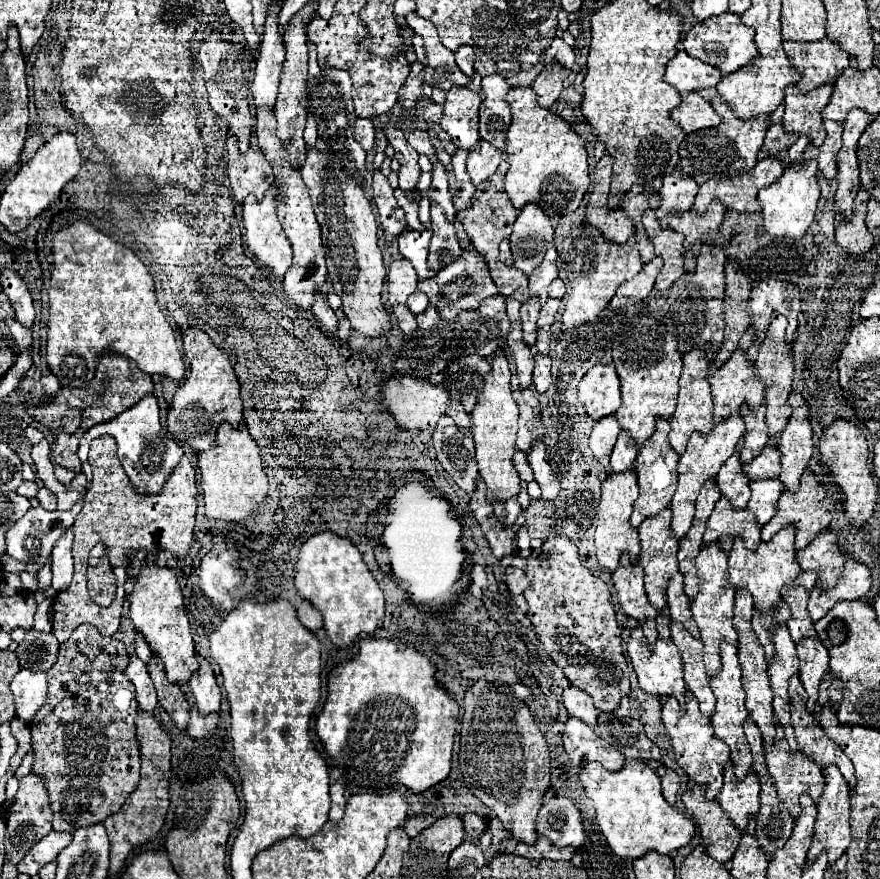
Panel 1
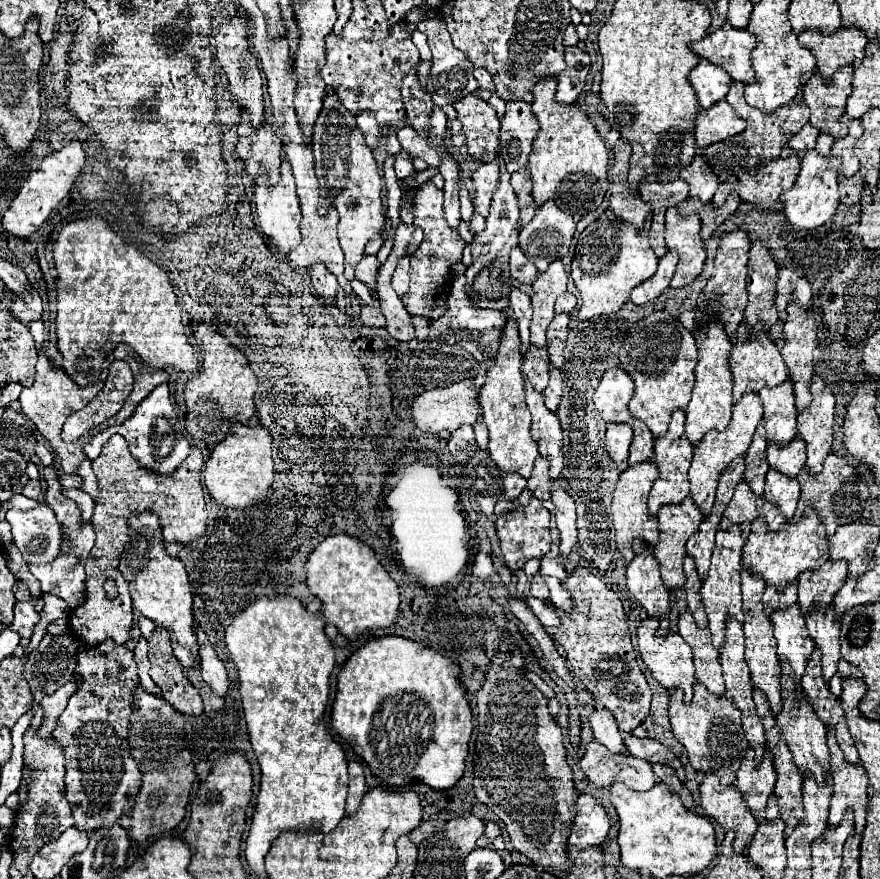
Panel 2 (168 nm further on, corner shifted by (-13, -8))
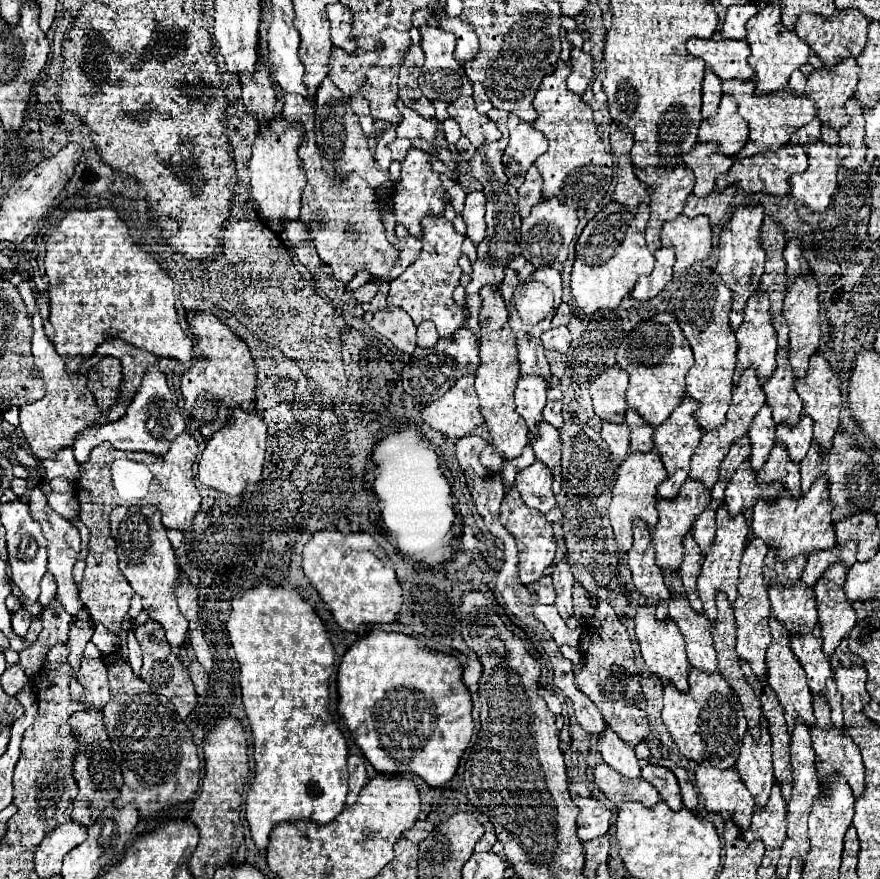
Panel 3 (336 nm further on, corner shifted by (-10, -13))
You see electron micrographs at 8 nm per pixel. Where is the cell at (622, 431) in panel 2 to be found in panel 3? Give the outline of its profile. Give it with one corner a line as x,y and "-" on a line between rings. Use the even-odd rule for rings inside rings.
604,421
602,435
612,455
616,455
616,459
624,459
628,455
628,425
626,423

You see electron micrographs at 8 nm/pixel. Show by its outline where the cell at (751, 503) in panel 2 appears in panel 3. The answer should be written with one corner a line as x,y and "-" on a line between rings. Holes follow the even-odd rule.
750,459
742,461
732,475
732,479
726,485
726,505
730,515
744,513
746,509
752,509
760,499
772,501
780,491
784,489
782,483
772,485
760,485
756,479
754,469
750,467

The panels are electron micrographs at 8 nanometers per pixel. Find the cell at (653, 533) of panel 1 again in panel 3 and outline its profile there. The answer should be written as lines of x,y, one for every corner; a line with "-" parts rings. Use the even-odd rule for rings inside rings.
688,477
680,489
680,493
674,499
658,499
656,509
658,509
658,525
652,531
652,543
656,549
656,563
662,569
670,569
670,571
678,571
680,563
682,563
682,555
684,555
684,547
682,547
682,537
690,531
694,519
704,511
704,507
710,503
710,489
704,487
700,481

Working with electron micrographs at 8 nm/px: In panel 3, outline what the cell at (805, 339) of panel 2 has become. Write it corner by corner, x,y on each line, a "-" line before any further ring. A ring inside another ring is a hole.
806,273
806,275
798,275
794,279
794,283
788,287
786,299
784,299
784,317
788,321
790,327
790,363
794,367
794,373
800,377
806,367
808,367
808,359
812,353
816,353
818,347
818,339
820,339
820,313
818,313
818,281
814,277
814,273

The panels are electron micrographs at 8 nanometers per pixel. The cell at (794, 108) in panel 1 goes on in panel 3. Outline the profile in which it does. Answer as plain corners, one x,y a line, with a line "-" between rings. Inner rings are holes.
854,57
842,59
832,69
814,69
808,75
806,95
818,103
818,119
840,131
846,125
844,103
854,95
860,67

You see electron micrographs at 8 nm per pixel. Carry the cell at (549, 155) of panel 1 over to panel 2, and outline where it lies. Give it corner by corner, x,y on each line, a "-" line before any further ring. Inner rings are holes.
547,78
533,88
535,100
531,108
539,120
539,132
533,140
533,152
527,162
533,180
531,196
537,206
553,200
563,212
573,218
581,218
597,210
609,190
609,152
585,112
577,106
563,106
555,102
555,90
555,78

